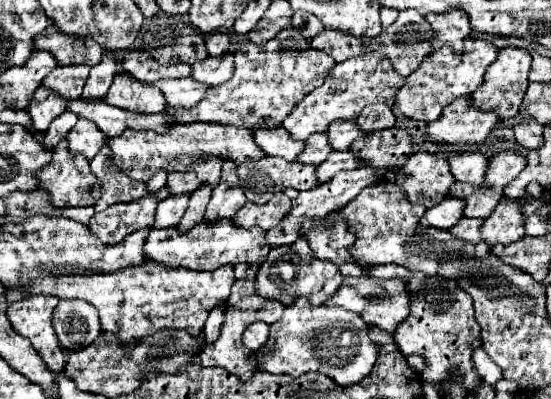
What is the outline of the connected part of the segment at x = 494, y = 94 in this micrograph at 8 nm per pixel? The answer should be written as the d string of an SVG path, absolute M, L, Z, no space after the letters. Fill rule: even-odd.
M502 48L498 58L486 68L484 74L484 82L480 84L480 88L470 94L474 106L482 108L482 110L496 110L496 114L500 118L514 118L520 110L522 98L526 94L526 86L528 86L528 72L530 72L530 64L532 64L532 56L528 50L522 48Z

